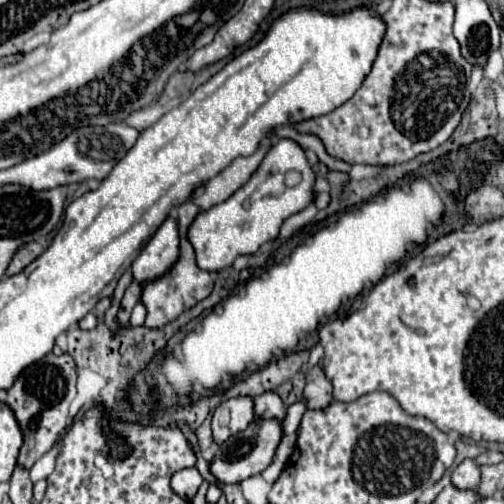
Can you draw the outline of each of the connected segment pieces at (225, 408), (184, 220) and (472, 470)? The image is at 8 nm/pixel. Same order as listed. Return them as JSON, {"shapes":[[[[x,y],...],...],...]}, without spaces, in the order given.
{"shapes":[[[[235,397],[223,401],[213,413],[213,439],[217,445],[223,445],[227,437],[235,431],[243,431],[249,423],[255,421],[253,415],[253,399],[251,397]]],[[[191,201],[183,203],[179,207],[179,225],[191,225],[191,221],[195,219],[197,213],[199,213],[199,207],[197,205],[193,205]]],[[[465,459],[459,463],[459,467],[453,471],[451,481],[457,489],[475,489],[481,481],[481,469],[473,459]]]]}

